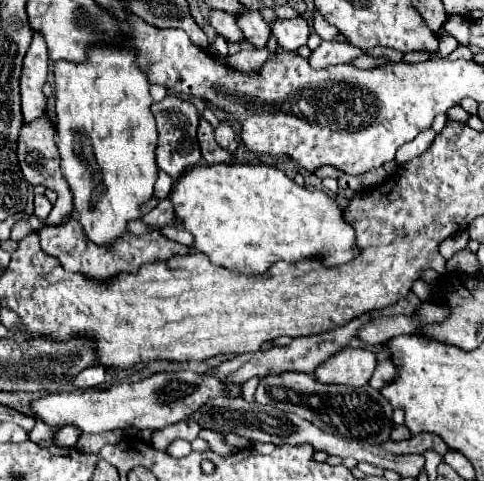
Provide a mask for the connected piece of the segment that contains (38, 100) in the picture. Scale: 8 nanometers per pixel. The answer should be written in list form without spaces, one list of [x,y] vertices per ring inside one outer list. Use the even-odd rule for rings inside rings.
[[[34,31],[32,43],[24,57],[20,95],[22,95],[22,119],[24,125],[42,117],[48,109],[48,97],[42,93],[42,85],[48,77],[48,47],[42,35]]]

